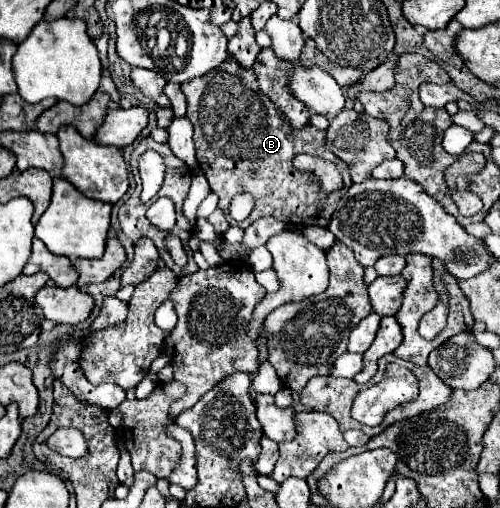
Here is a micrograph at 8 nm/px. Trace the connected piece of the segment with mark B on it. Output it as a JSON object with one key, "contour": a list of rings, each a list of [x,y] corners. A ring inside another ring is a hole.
{"contour":[[[228,55],[228,59],[220,67],[216,67],[216,71],[208,71],[208,75],[202,75],[200,79],[192,79],[188,83],[182,83],[182,91],[188,99],[186,119],[194,125],[196,159],[208,179],[212,191],[220,197],[218,207],[228,215],[230,225],[238,225],[240,229],[246,229],[256,219],[262,219],[268,215],[288,221],[296,227],[308,227],[308,225],[326,227],[328,225],[328,223],[316,223],[316,219],[330,219],[332,213],[336,211],[338,199],[348,191],[353,182],[348,175],[346,163],[340,161],[336,155],[332,155],[326,149],[326,133],[324,131],[320,131],[312,125],[302,127],[300,131],[292,131],[292,127],[288,127],[288,123],[284,123],[284,115],[280,115],[280,111],[276,111],[276,105],[260,91],[260,87],[256,83],[254,69],[240,67],[240,63],[236,63],[236,59],[232,59],[232,55]],[[296,153],[308,153],[308,155],[316,155],[316,157],[336,163],[336,167],[340,167],[340,173],[344,179],[344,187],[334,193],[320,191],[320,187],[316,187],[316,183],[312,183],[312,179],[308,179],[308,175],[304,175],[304,171],[296,171],[296,167],[292,167],[292,159],[296,157]],[[242,191],[250,193],[254,197],[254,209],[248,215],[248,219],[238,223],[230,217],[228,207],[230,207],[232,197]]]}

